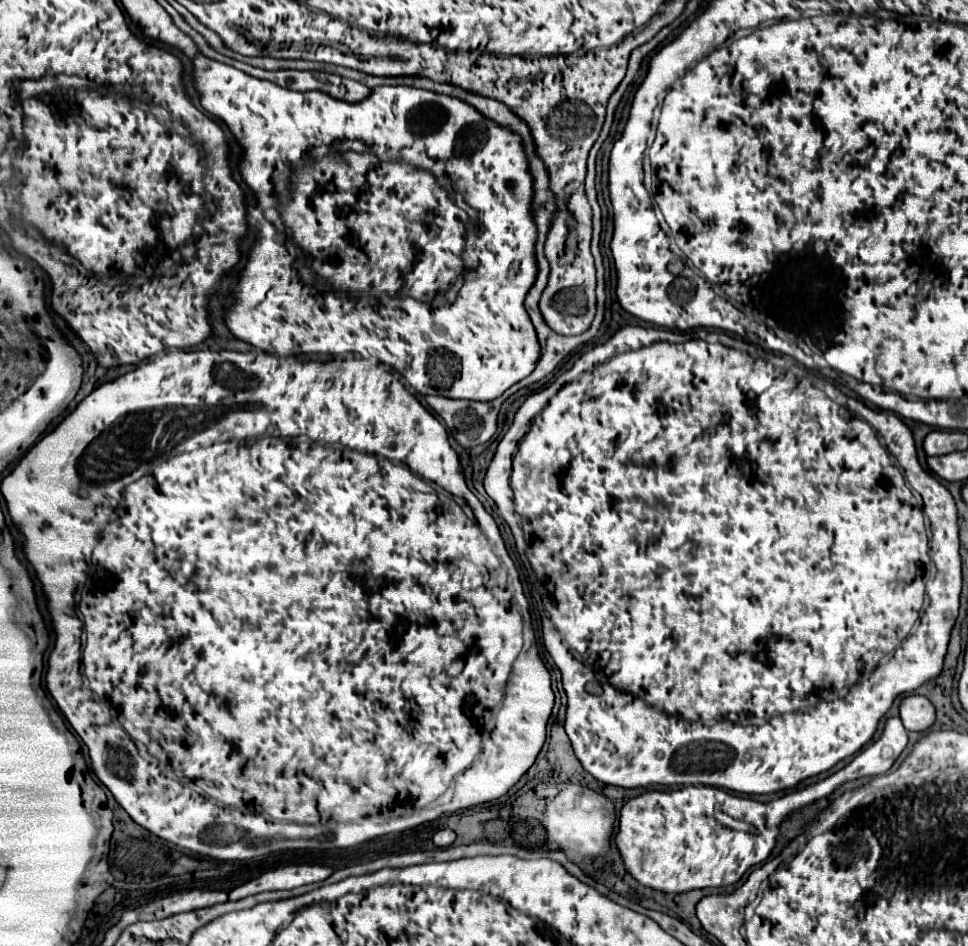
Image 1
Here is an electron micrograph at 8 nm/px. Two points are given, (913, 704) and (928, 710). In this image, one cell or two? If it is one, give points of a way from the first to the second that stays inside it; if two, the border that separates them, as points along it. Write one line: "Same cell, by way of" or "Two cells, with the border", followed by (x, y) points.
Same cell, by way of (925, 713)

